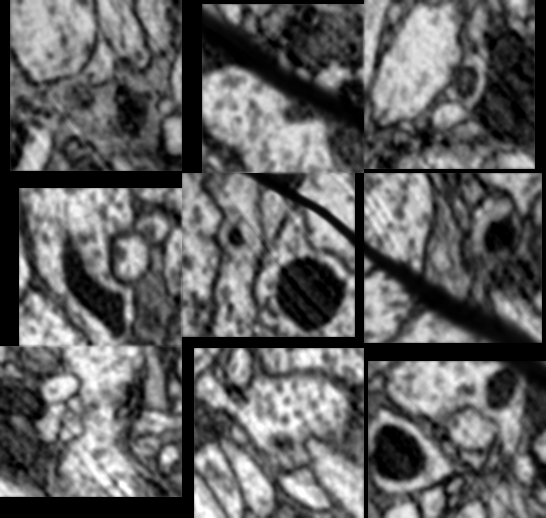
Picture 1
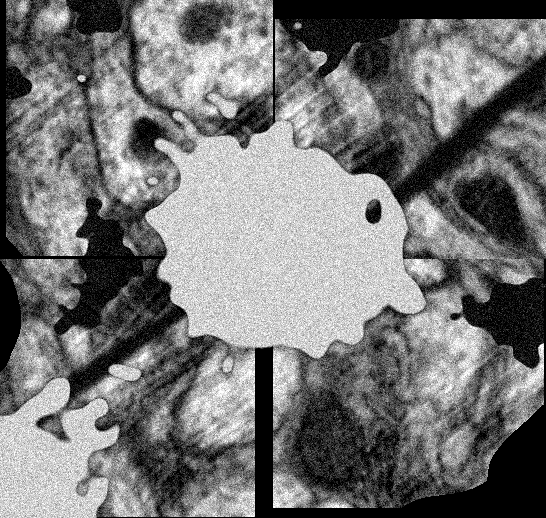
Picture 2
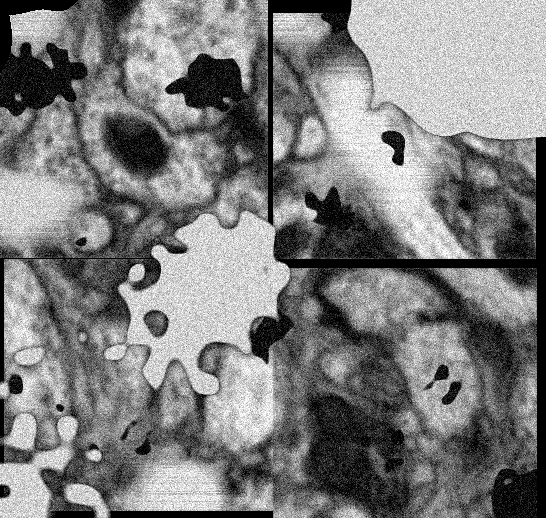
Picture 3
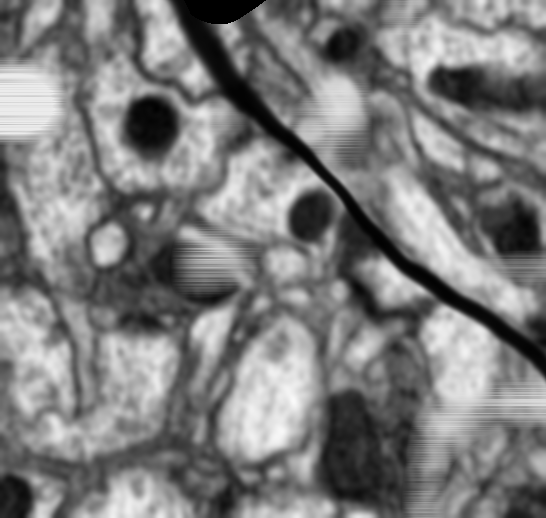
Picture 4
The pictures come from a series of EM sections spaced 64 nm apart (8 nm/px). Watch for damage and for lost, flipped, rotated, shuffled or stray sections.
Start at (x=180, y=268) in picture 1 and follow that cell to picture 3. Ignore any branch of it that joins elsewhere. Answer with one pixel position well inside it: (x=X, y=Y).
(x=155, y=225)

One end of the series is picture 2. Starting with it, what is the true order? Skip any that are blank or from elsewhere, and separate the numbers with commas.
2, 4, 3, 1

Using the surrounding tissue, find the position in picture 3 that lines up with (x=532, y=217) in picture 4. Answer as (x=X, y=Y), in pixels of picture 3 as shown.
(x=529, y=224)

